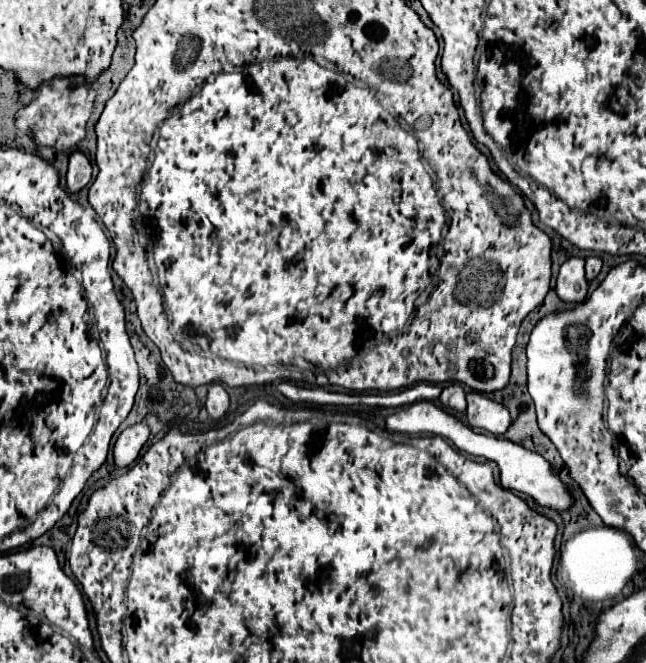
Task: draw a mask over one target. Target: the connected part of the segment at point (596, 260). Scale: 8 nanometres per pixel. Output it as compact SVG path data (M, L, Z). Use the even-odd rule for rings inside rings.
M589 256L587 258L587 264L585 264L585 270L587 270L587 280L593 280L599 272L601 272L601 258L599 256Z

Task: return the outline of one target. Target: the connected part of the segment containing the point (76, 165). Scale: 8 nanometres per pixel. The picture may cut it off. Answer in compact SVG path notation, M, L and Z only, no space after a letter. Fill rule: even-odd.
M73 152L69 158L69 170L67 170L67 190L69 192L79 192L83 186L91 182L93 166L89 158L83 152Z

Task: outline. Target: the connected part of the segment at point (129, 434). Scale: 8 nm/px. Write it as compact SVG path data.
M143 422L133 424L133 426L129 426L127 430L123 430L123 432L119 434L117 444L115 444L115 450L113 450L113 454L115 454L115 464L117 464L119 468L125 468L125 466L133 464L135 458L139 456L141 448L143 448L145 442L149 440L149 434L151 434L151 430L149 430L149 426L143 424Z

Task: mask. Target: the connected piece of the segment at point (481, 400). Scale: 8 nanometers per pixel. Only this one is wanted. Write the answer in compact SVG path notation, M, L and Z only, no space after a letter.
M469 392L467 394L467 422L473 428L481 428L495 436L501 436L507 432L511 424L511 416L503 404L493 402L481 392Z

